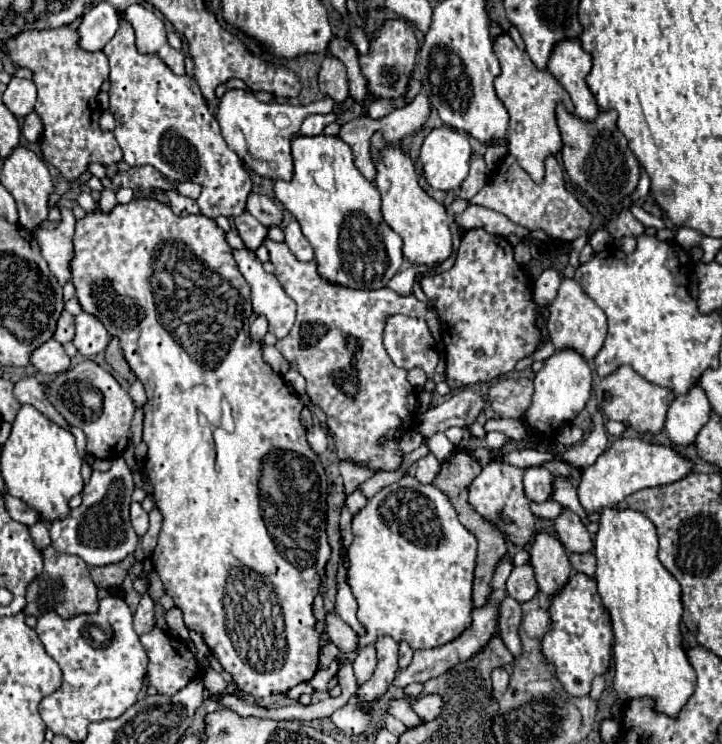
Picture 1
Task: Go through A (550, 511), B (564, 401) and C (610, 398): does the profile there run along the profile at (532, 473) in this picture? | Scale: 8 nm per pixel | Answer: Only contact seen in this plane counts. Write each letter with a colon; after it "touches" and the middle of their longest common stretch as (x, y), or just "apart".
A: touches (538, 501)
B: apart
C: apart

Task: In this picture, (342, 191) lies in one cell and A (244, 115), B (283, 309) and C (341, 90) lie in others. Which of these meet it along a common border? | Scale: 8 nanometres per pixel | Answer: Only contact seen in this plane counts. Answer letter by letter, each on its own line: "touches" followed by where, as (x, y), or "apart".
A: touches (292, 160)
B: apart
C: apart

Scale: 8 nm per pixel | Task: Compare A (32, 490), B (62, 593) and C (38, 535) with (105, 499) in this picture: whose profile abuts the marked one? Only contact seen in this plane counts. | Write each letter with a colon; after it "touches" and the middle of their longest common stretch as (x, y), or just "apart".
A: touches (62, 519)
B: touches (70, 553)
C: touches (49, 534)

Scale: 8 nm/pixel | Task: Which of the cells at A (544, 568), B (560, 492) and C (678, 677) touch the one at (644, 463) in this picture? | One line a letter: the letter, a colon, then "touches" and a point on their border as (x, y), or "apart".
A: apart
B: touches (579, 500)
C: touches (607, 506)

